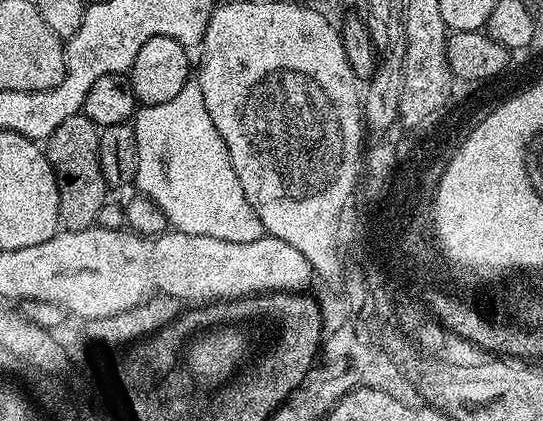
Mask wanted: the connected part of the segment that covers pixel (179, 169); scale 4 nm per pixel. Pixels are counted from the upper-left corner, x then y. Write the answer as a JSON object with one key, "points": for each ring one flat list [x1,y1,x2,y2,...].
{"points":[[189,80,182,92,178,92,174,100,166,100,166,104,140,106,134,115,134,129,138,144,135,185,140,186,139,193,143,197,154,200,158,208,162,208,173,231,214,236,231,242,249,242,257,238,261,224,250,216,248,206,241,197,242,184,238,184,238,176,230,164,230,152,226,152,226,144,222,136,218,136,218,128,214,128,214,120,210,120,210,112,206,112,206,100,202,100,199,81]]}

